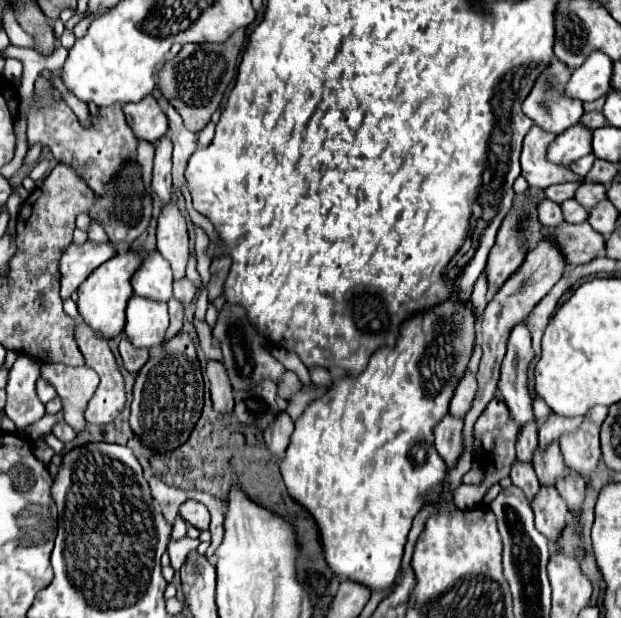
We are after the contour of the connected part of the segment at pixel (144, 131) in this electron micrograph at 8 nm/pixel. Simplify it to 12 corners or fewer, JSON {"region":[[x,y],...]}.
{"region":[[153,95],[125,103],[137,137],[157,143],[167,117]]}

